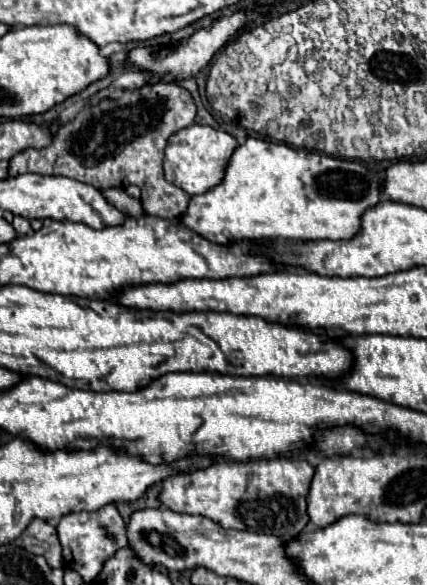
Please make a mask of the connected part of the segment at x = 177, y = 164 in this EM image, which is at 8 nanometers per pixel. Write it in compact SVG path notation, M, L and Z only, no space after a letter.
M205 125L185 127L185 129L177 131L175 135L171 135L167 141L165 159L163 159L165 177L167 177L167 181L181 187L187 195L191 195L191 197L201 195L201 193L213 189L215 185L219 185L219 181L223 181L229 159L237 147L239 147L239 141L225 131L205 127Z

